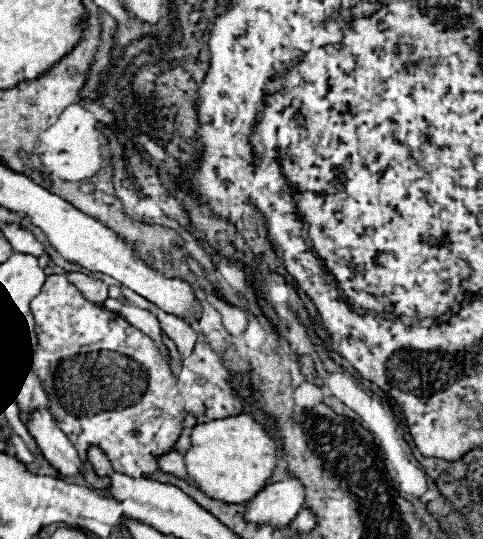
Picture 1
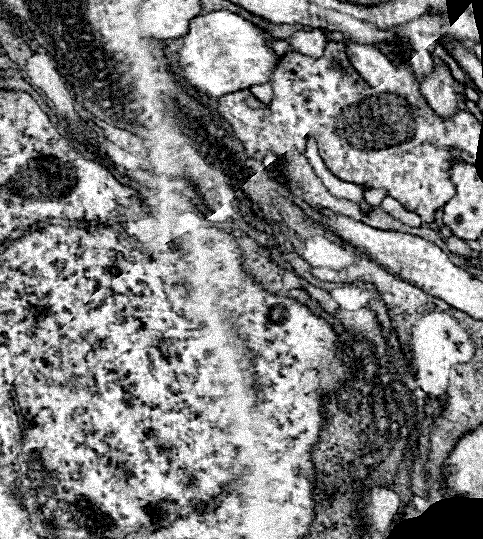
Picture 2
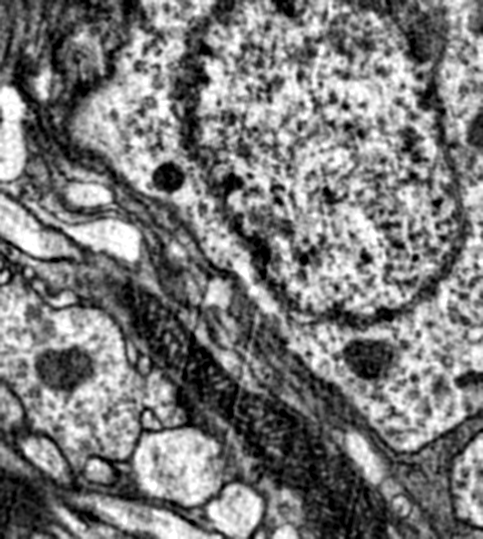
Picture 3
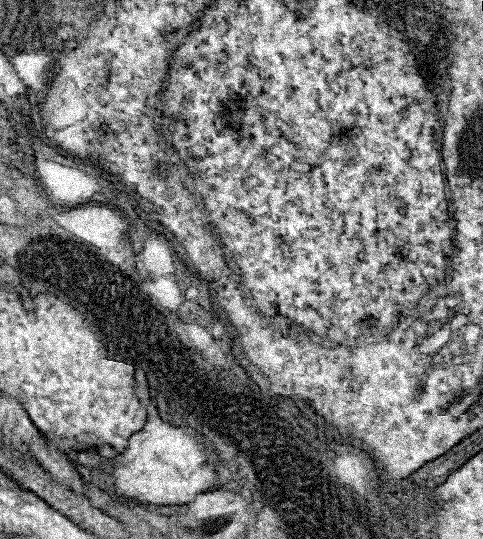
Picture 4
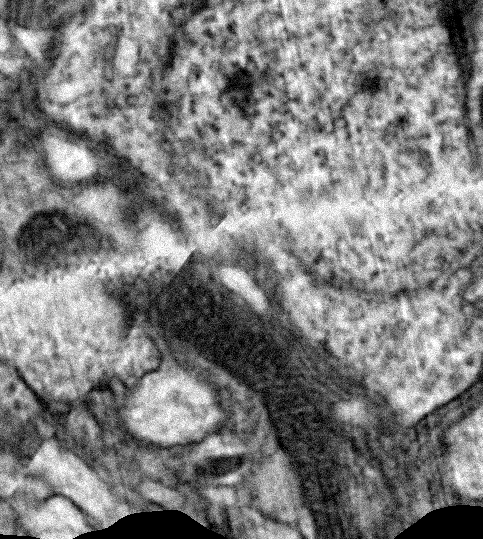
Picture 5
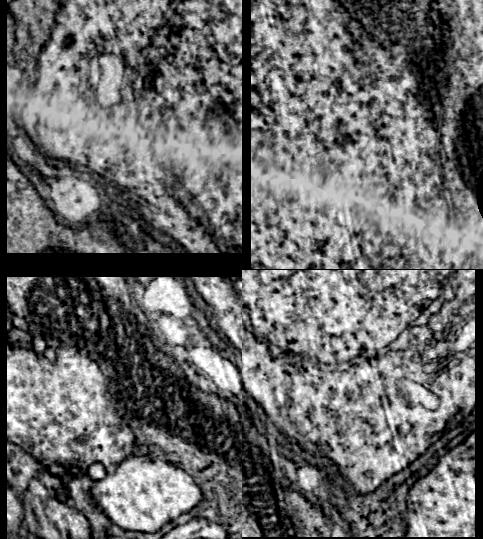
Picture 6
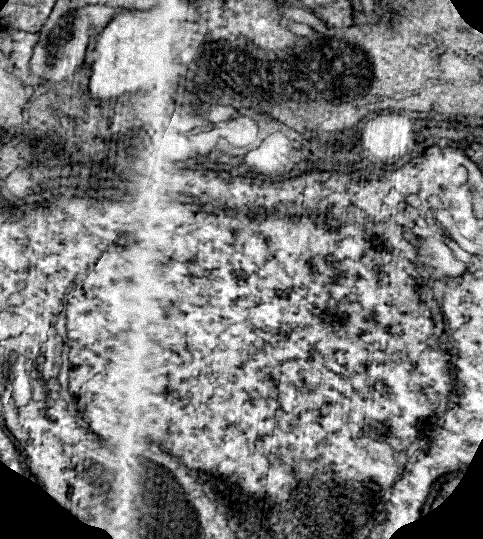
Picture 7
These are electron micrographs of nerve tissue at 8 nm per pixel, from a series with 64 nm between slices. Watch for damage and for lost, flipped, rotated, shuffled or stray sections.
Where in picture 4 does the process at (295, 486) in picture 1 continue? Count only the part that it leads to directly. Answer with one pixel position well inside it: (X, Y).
(219, 516)

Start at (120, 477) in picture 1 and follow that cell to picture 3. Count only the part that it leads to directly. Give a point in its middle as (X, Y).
(100, 471)

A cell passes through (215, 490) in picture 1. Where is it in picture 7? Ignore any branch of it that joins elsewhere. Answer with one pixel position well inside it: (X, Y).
(136, 45)

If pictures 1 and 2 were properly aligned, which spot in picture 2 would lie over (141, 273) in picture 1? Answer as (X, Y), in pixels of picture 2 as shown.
(345, 236)

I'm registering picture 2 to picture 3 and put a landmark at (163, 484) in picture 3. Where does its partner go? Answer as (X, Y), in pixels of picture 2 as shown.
(249, 32)

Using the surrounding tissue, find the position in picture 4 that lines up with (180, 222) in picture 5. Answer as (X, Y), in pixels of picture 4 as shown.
(175, 244)

